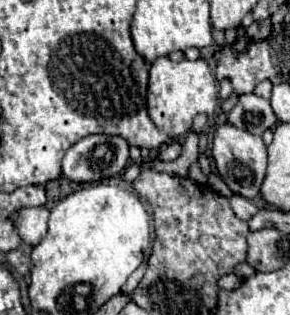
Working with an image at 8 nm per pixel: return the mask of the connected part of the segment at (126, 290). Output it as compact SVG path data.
M142 263L142 265L140 265L140 267L138 267L130 277L128 277L128 281L122 285L122 293L124 293L124 295L130 295L130 293L138 287L138 283L140 283L144 271L146 271L146 263Z

